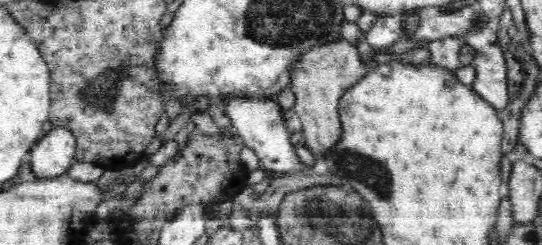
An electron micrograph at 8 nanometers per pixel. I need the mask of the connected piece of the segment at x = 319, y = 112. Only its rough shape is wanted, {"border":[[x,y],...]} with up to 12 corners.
{"border":[[354,44],[292,67],[293,110],[318,159],[340,143],[339,103],[368,75]]}

